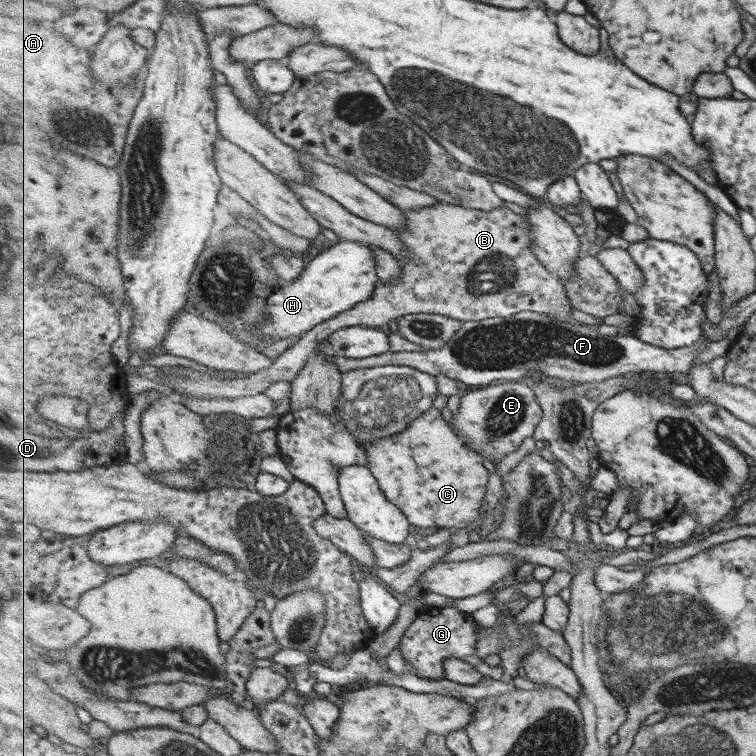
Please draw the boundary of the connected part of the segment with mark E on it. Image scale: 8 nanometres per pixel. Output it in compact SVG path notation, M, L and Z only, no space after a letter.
M505 381L464 394L460 399L458 413L452 416L449 425L465 446L476 450L485 460L496 458L500 461L507 454L515 452L525 438L534 436L543 417L543 407L531 387Z

